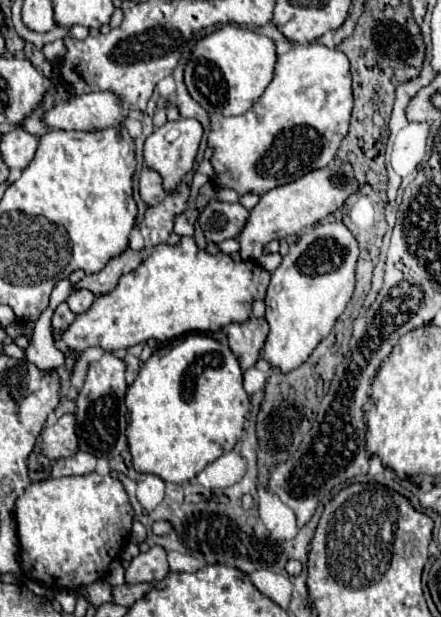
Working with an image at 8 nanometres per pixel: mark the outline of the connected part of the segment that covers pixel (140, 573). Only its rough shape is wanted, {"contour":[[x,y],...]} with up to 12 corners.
{"contour":[[163,546],[131,560],[125,582],[155,582],[169,572]]}

